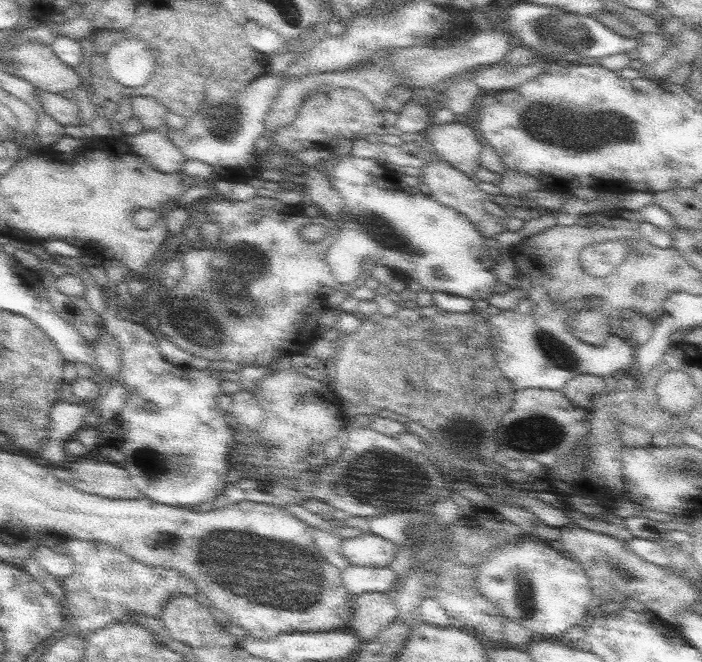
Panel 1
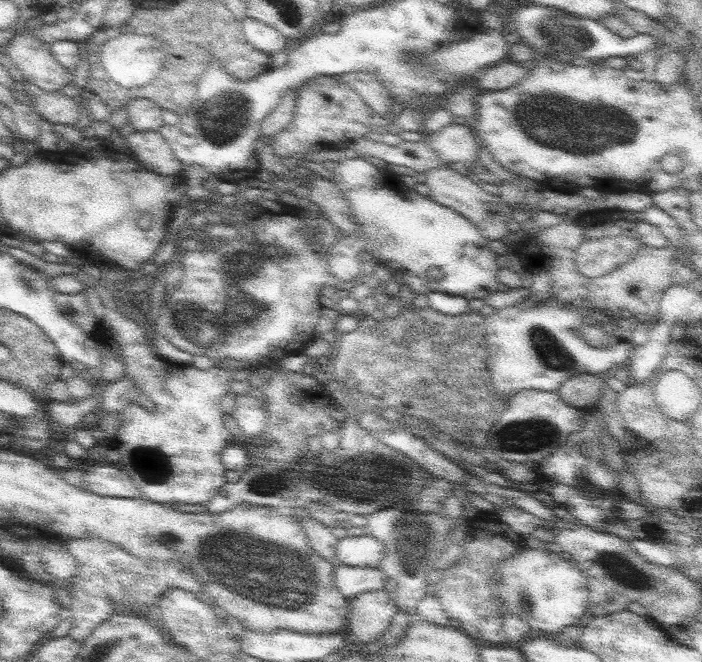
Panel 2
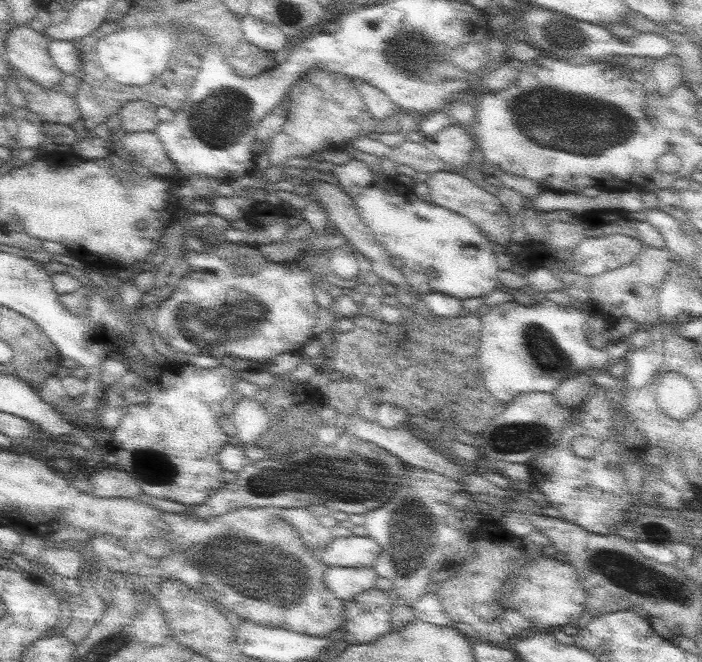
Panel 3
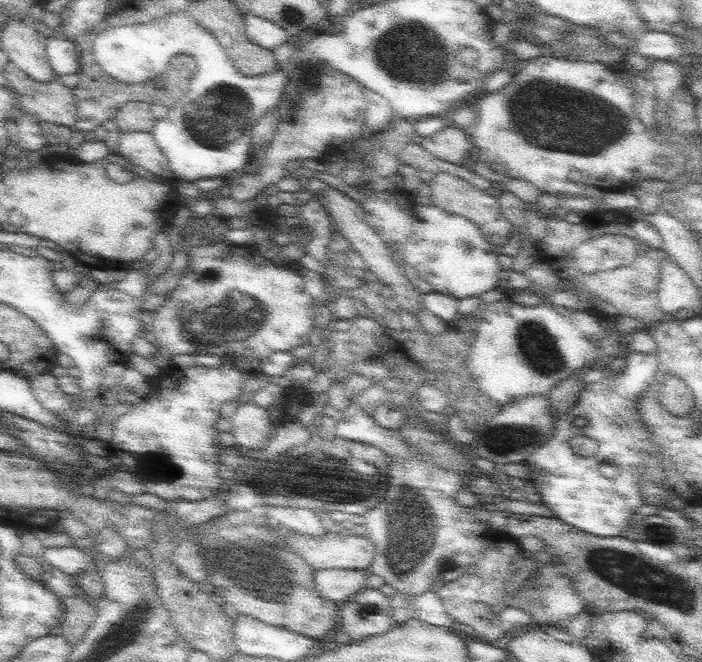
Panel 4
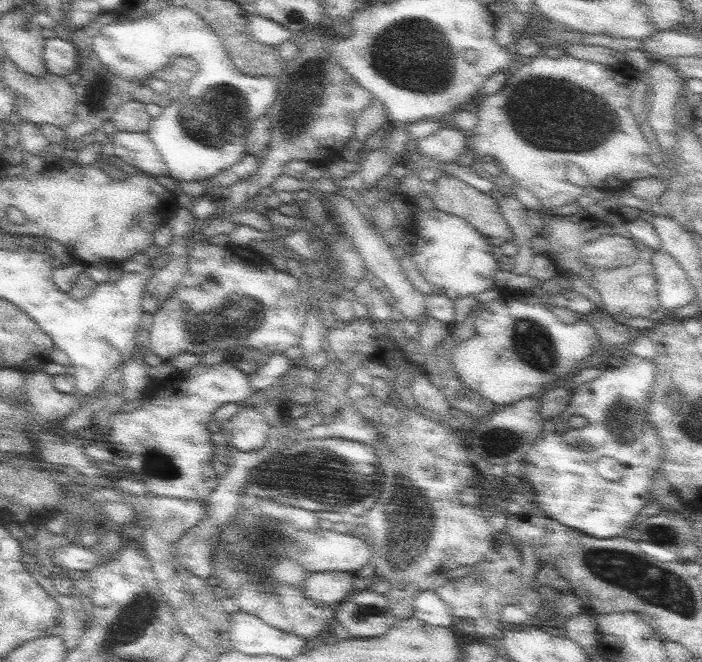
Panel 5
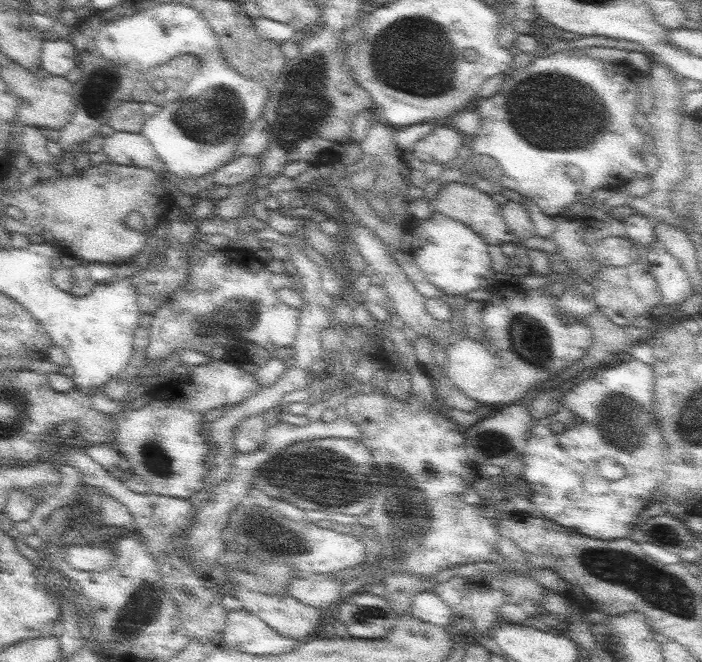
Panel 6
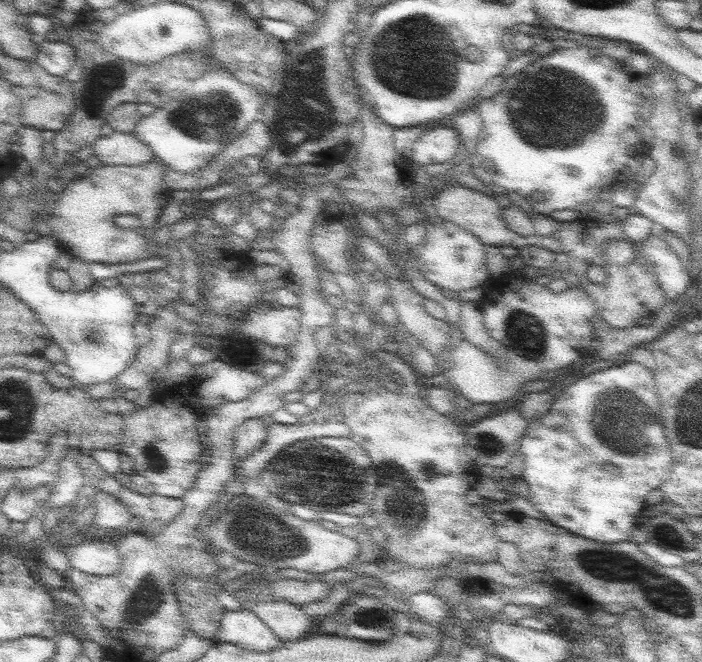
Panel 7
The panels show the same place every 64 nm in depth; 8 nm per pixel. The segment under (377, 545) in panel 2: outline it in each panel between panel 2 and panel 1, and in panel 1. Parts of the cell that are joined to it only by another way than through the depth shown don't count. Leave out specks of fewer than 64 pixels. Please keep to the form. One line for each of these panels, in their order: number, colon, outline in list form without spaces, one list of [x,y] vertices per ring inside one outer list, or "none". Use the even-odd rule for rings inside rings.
1: [[[365,532],[363,536],[341,540],[341,552],[351,566],[385,568],[395,556],[395,544],[377,534]]]

